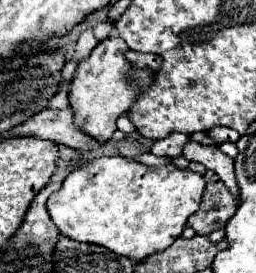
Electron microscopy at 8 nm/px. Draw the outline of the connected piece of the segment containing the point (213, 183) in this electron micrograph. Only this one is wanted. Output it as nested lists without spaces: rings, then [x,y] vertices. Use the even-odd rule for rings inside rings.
[[[206,171],[206,191],[202,197],[200,209],[190,215],[188,225],[198,235],[208,235],[212,231],[224,229],[230,215],[236,211],[236,197],[226,189],[226,185],[218,179],[214,171]]]

